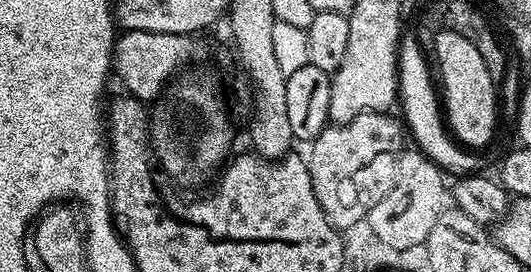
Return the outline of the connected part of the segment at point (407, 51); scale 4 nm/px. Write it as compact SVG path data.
M414 37L404 38L400 42L397 74L399 77L397 99L401 107L403 103L403 115L407 118L407 127L411 130L412 137L419 142L416 143L418 150L448 172L450 172L449 170L459 171L458 173L474 172L478 168L475 167L479 163L478 157L475 156L478 154L468 153L449 134L448 128L445 126L445 115L441 110L441 95L437 90L436 80L433 78L432 64L429 62L428 56L424 55L419 48L419 43Z

